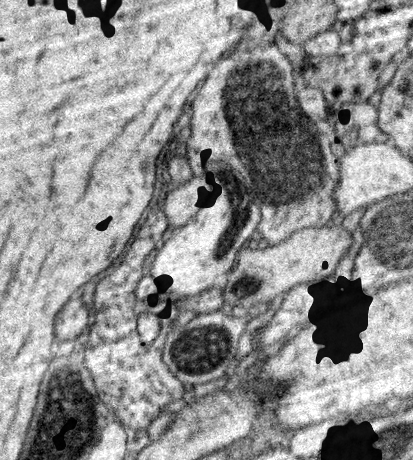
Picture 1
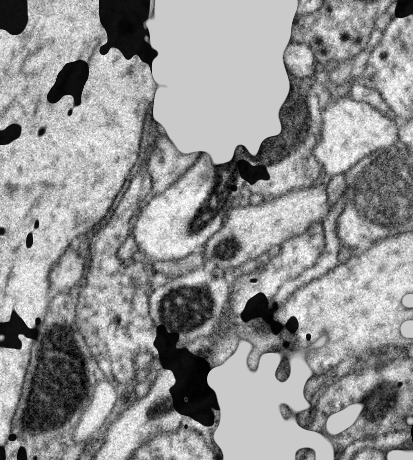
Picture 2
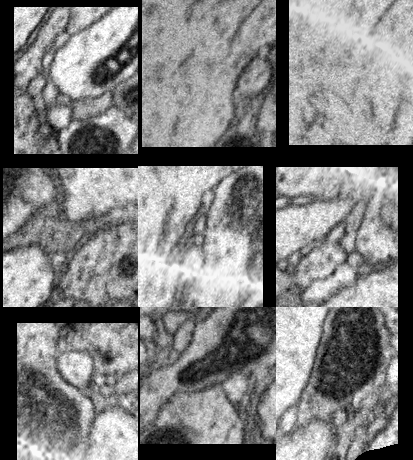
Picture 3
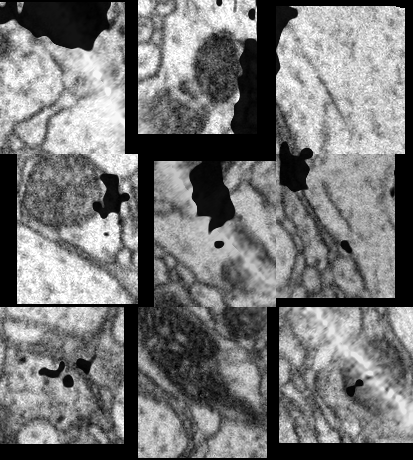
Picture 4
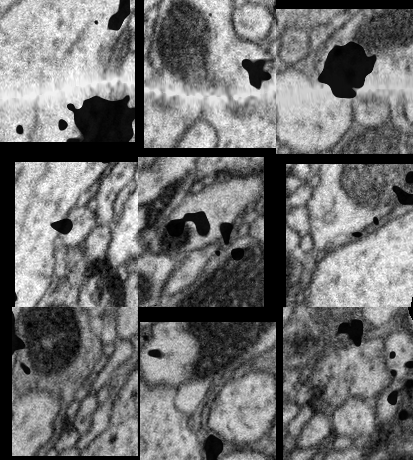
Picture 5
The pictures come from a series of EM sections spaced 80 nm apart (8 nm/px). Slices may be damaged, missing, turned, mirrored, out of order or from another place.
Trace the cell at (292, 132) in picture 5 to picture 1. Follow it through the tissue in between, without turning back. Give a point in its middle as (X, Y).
(369, 173)

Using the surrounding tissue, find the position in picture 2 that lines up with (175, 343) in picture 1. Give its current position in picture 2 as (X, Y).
(166, 301)

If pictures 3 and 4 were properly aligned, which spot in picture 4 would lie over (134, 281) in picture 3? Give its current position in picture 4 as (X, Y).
(30, 407)

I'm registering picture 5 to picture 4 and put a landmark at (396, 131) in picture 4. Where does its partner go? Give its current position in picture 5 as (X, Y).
(3, 54)

